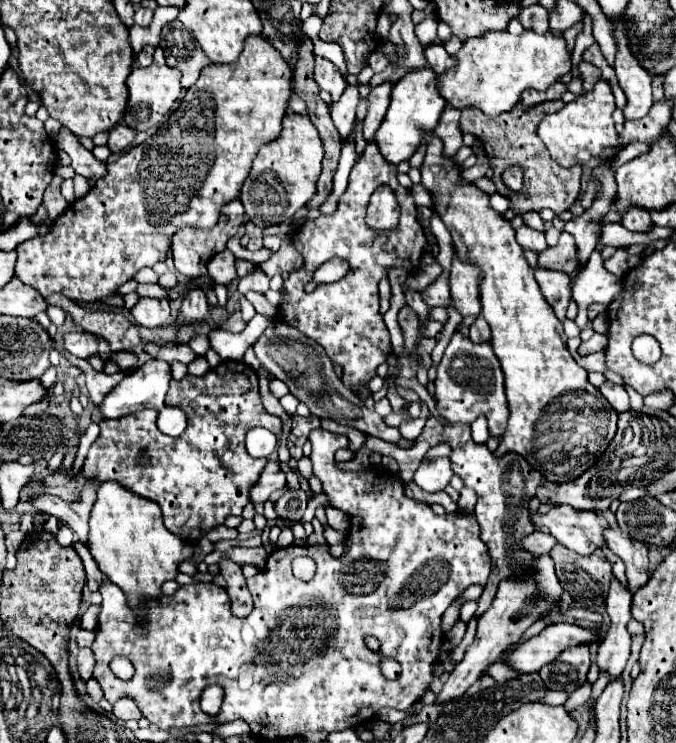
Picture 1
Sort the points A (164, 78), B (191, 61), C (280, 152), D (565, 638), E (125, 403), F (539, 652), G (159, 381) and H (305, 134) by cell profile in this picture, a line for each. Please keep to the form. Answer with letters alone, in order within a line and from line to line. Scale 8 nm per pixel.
A
B
C H
D F
E G

